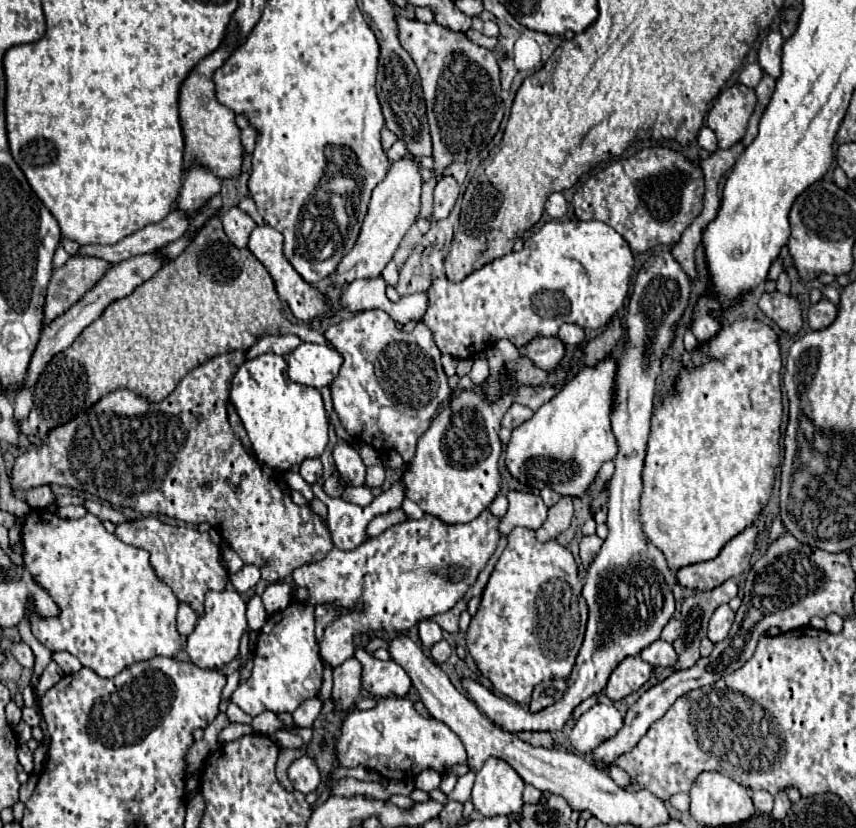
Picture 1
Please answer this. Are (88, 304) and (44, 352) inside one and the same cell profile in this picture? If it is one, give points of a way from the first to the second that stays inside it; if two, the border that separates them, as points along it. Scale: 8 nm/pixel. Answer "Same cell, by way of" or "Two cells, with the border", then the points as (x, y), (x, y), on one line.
Same cell, by way of (68, 328)

